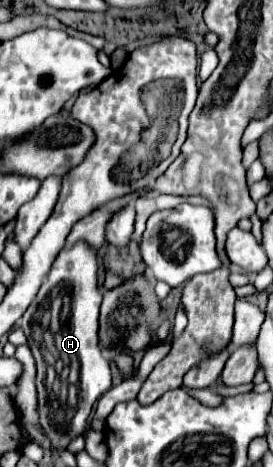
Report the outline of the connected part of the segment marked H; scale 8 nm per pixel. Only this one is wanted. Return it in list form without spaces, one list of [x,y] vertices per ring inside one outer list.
[[[87,240],[63,248],[35,302],[31,302],[21,318],[27,344],[37,360],[35,384],[39,398],[39,424],[57,448],[65,448],[71,438],[89,428],[93,404],[111,388],[111,368],[101,354],[97,338],[101,306],[97,274],[97,248],[87,244]]]

